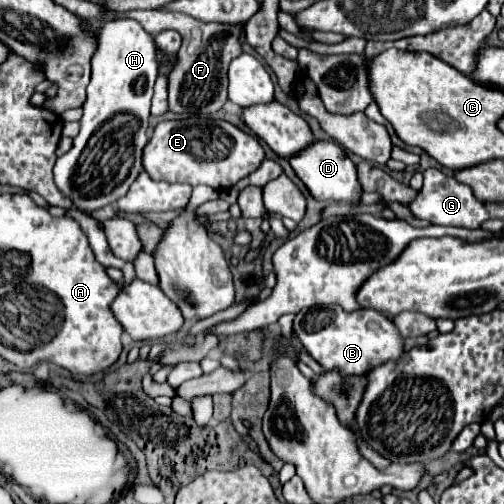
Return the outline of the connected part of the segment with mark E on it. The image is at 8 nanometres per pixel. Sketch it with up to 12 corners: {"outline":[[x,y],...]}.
{"outline":[[225,120],[159,122],[143,150],[153,180],[215,190],[265,150]]}

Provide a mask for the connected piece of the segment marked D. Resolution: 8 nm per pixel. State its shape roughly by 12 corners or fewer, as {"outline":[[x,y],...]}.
{"outline":[[335,140],[289,164],[313,198],[357,204],[357,168]]}

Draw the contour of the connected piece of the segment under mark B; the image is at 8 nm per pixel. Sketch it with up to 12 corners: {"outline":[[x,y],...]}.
{"outline":[[307,308],[293,330],[343,376],[403,354],[403,336],[377,310]]}

